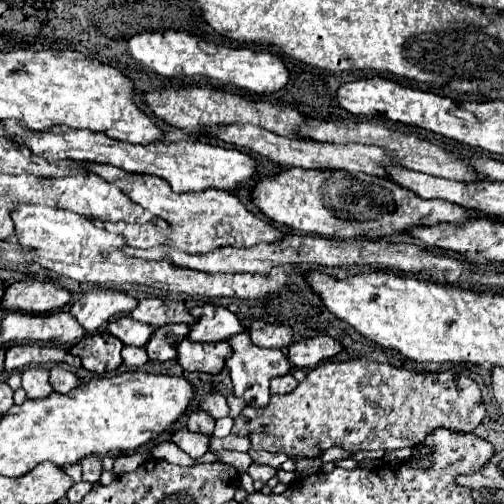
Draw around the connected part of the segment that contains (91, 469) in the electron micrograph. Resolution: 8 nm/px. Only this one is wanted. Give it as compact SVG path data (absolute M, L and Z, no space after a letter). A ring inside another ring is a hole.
M97 456L83 458L81 460L81 466L83 466L83 480L87 480L91 484L99 482L99 476L101 476L101 460Z

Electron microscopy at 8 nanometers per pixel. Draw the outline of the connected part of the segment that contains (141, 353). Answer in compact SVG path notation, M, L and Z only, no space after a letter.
M125 346L123 352L121 352L121 358L123 358L123 364L125 366L143 366L149 358L147 358L147 352L143 348L133 348L133 346Z

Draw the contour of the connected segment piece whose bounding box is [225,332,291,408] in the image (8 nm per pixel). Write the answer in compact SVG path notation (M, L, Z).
M247 332L235 334L233 338L229 338L229 346L231 346L231 356L225 360L225 368L231 374L233 380L233 392L235 396L241 396L249 406L255 408L263 408L269 404L269 382L275 376L283 376L289 372L289 360L281 350L269 350L269 348L259 348L251 342Z

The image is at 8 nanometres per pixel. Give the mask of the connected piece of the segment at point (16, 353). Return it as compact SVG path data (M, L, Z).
M15 344L7 348L5 354L5 370L21 370L25 366L51 366L51 364L69 364L79 368L81 360L71 356L65 348L39 346L39 344Z

